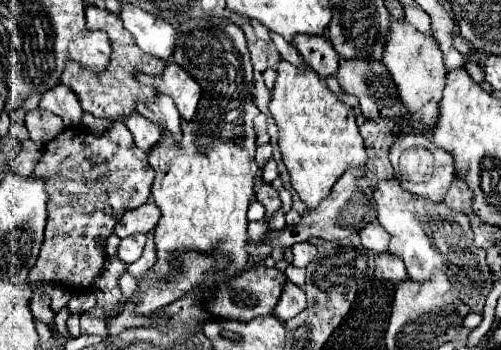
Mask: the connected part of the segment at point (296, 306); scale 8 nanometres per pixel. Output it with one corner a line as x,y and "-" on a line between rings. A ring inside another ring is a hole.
287,281
283,287
283,293
277,301
277,307
273,309
273,313
281,319
287,321
293,315
297,315
301,309
305,309
305,291
301,287
297,287
295,283

